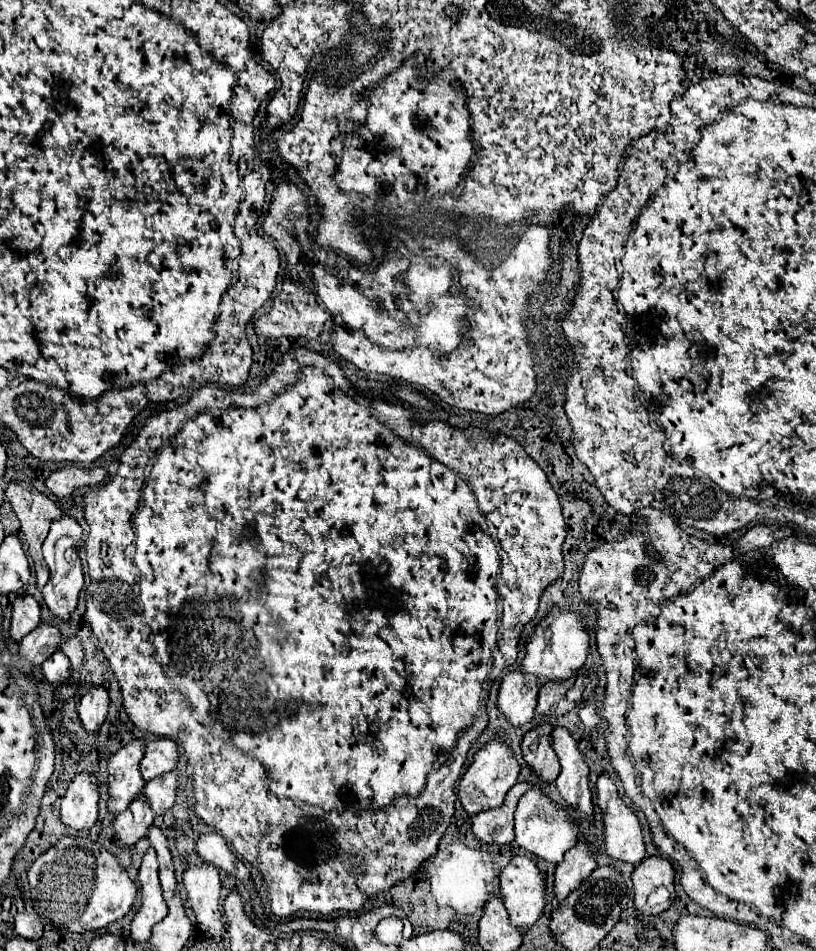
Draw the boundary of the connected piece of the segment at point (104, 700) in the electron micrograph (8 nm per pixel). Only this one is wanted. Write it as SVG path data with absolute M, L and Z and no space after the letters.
M104 685L92 687L86 695L82 695L78 703L78 717L84 723L86 731L98 731L98 727L104 723L108 713L108 689Z

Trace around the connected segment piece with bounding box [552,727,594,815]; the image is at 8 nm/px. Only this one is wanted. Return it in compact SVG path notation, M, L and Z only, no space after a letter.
M556 727L552 731L552 743L562 765L562 771L556 779L560 795L570 805L576 805L576 809L582 811L584 815L592 815L594 801L588 785L590 769L584 761L582 751L578 749L578 741L572 737L572 733L566 727Z

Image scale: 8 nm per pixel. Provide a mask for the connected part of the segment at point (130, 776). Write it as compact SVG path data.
M134 739L126 747L122 747L118 753L114 753L108 761L108 785L110 785L110 813L124 811L134 797L144 789L144 779L140 775L140 759L144 753L146 741Z

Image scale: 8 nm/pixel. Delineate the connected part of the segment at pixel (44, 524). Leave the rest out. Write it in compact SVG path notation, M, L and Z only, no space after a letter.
M10 481L6 487L6 499L10 501L16 517L20 519L20 529L24 533L30 557L34 561L34 571L38 579L36 585L44 587L44 583L48 581L48 571L42 557L42 543L48 535L50 523L58 519L62 511L52 499L48 499L30 483Z

